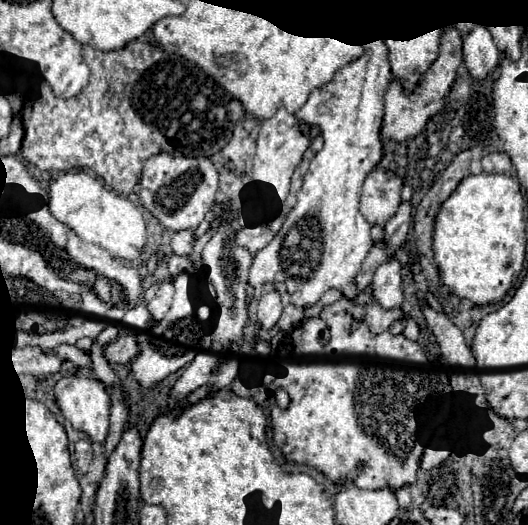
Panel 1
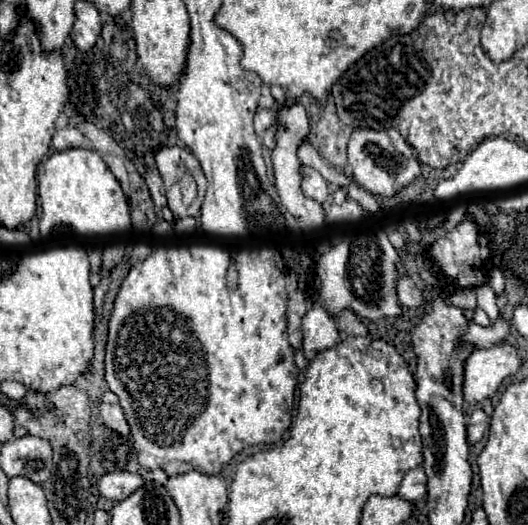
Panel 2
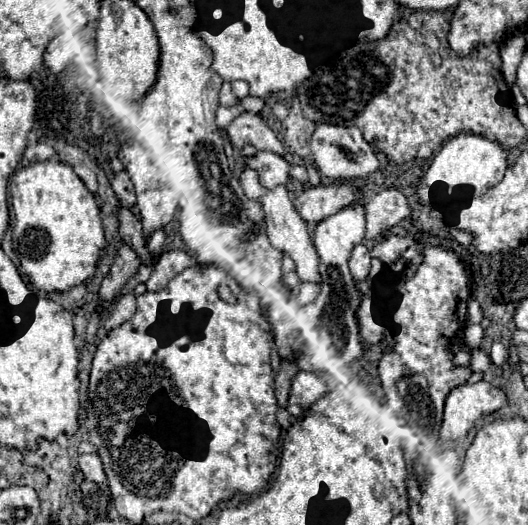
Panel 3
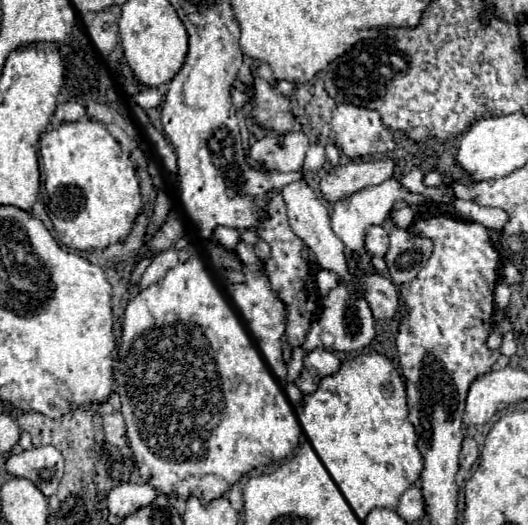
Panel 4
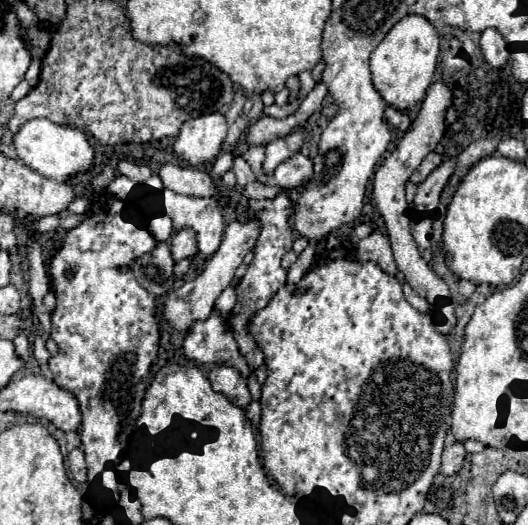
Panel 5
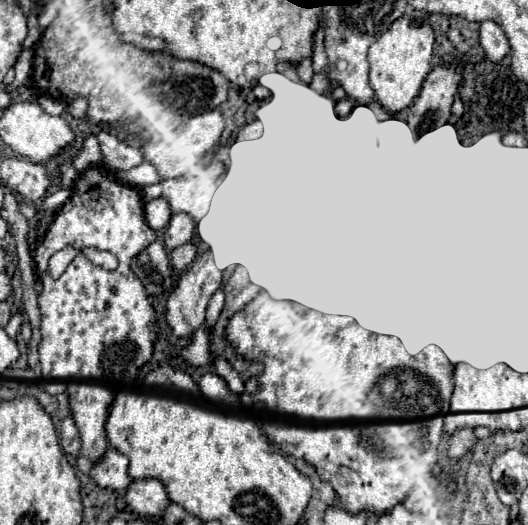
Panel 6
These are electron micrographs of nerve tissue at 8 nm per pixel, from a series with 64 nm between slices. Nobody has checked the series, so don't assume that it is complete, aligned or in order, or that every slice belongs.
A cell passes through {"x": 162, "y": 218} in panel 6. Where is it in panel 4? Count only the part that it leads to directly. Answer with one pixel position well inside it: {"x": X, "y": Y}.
{"x": 405, "y": 218}

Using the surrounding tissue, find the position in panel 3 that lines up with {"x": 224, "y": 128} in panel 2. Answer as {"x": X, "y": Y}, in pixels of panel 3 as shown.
{"x": 189, "y": 127}

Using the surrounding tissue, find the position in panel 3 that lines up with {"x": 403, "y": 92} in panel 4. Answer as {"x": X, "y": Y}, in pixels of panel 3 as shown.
{"x": 380, "y": 108}

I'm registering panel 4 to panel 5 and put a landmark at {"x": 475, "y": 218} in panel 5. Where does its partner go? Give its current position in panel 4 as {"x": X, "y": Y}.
{"x": 102, "y": 184}

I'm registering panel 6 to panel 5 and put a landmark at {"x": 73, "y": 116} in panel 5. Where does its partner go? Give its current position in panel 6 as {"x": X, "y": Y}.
{"x": 61, "y": 102}

